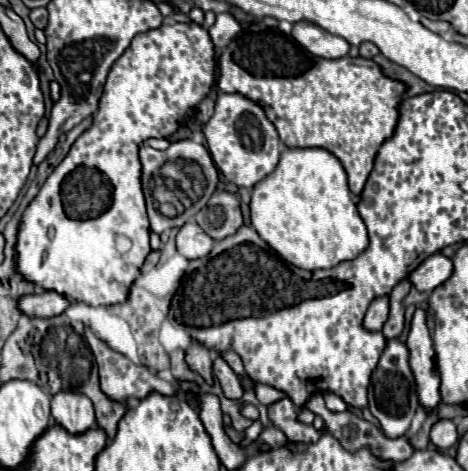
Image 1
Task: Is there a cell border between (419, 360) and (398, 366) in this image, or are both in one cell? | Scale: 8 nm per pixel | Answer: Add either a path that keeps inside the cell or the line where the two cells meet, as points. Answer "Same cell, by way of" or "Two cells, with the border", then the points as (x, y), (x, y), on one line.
Two cells, with the border (405, 343), (409, 349), (409, 364), (415, 379), (419, 406)

